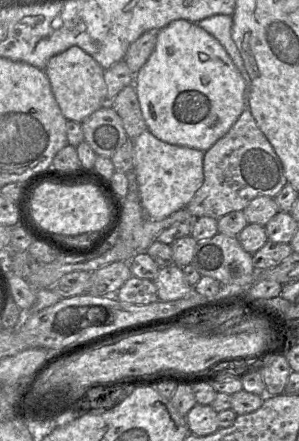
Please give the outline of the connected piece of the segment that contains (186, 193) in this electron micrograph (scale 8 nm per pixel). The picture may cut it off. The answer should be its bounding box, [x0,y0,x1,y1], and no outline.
[133,129,204,220]

